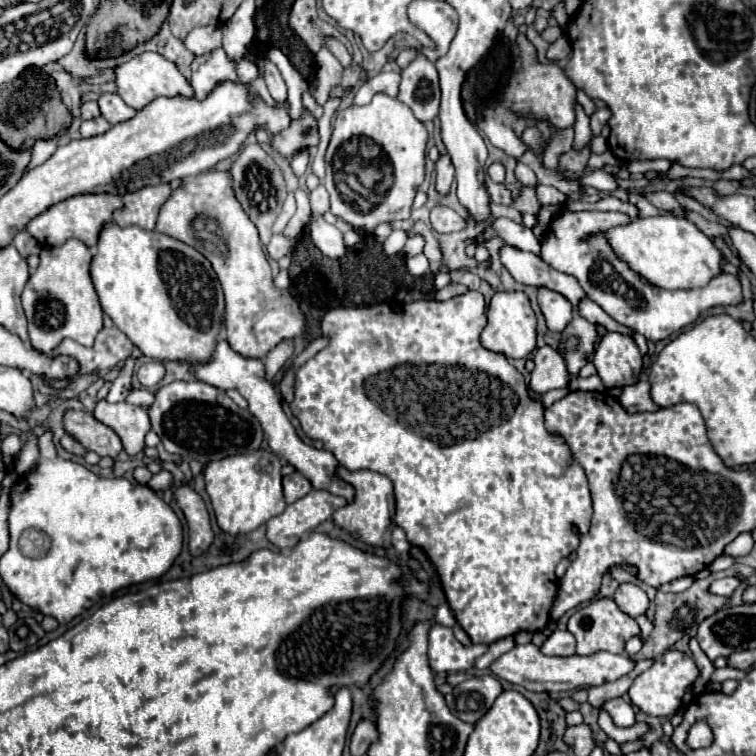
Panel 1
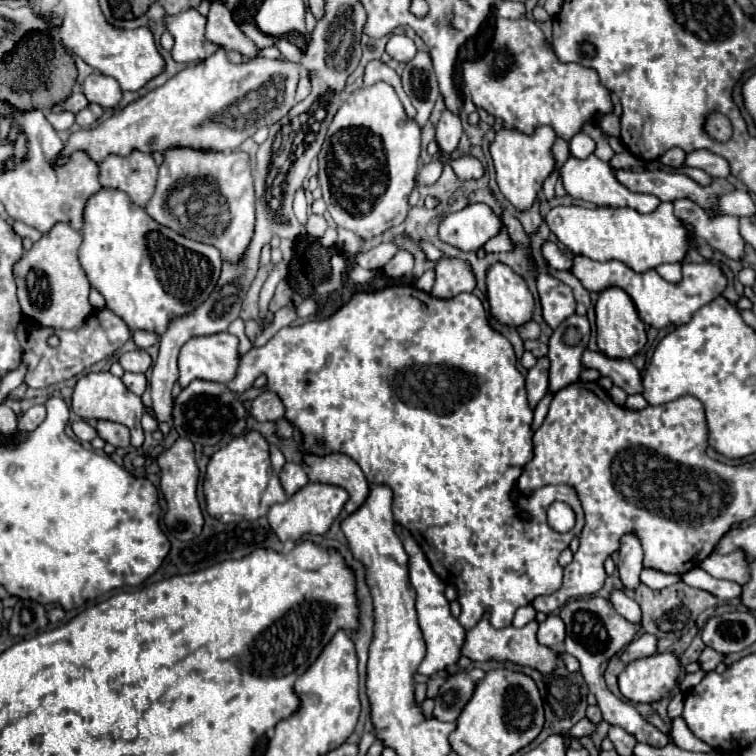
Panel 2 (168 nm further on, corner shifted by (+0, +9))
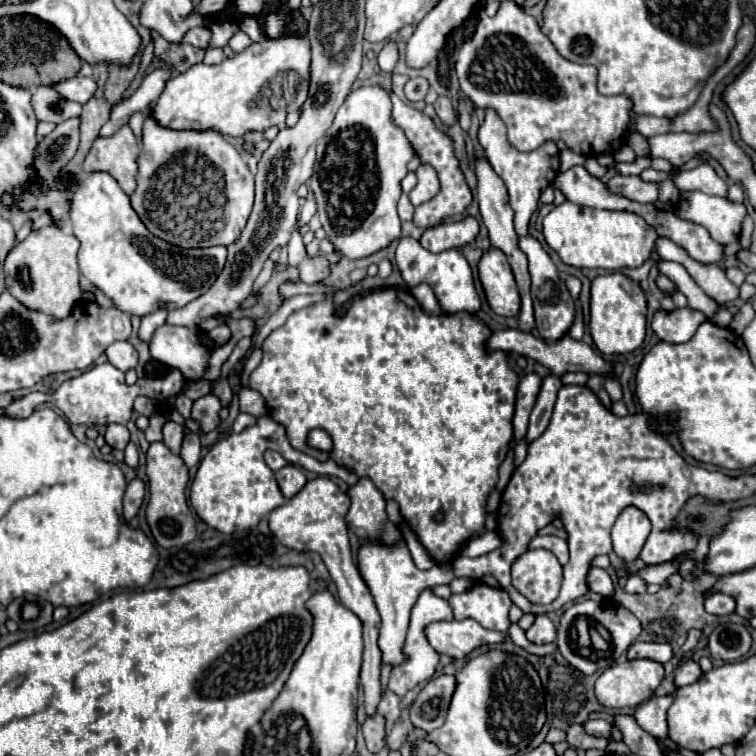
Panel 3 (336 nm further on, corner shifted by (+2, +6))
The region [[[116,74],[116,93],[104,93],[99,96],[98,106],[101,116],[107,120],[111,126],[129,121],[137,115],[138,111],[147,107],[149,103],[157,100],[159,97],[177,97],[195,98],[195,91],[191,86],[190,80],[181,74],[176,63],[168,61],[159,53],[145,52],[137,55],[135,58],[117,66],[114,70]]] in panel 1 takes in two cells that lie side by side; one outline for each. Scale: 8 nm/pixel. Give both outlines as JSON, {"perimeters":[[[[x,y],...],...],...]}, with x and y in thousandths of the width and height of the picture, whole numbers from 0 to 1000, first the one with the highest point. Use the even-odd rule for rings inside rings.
{"perimeters":[[[[192,69],[181,73],[179,77],[155,87],[151,93],[153,98],[155,124],[160,131],[176,142],[179,147],[187,147],[197,136],[208,132],[210,128],[234,128],[258,130],[258,120],[253,114],[251,106],[239,98],[233,83],[222,81],[210,70]]],[[[138,123],[131,127],[130,140],[132,142],[134,153],[142,159],[147,167],[171,160],[181,152],[176,142],[171,142],[157,124]]]]}

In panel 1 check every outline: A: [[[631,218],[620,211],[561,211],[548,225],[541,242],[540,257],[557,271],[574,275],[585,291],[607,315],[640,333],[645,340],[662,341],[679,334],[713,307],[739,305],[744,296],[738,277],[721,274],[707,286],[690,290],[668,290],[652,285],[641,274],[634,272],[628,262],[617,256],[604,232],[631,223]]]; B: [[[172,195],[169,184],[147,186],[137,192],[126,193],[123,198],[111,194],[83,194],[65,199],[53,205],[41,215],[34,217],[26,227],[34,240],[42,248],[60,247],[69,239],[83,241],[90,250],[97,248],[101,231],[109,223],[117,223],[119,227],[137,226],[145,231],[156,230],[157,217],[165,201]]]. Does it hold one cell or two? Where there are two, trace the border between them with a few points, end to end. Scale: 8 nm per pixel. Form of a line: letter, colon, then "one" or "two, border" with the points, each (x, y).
A: one
B: two, border (122, 198), (123, 207), (119, 208), (112, 215), (114, 221)

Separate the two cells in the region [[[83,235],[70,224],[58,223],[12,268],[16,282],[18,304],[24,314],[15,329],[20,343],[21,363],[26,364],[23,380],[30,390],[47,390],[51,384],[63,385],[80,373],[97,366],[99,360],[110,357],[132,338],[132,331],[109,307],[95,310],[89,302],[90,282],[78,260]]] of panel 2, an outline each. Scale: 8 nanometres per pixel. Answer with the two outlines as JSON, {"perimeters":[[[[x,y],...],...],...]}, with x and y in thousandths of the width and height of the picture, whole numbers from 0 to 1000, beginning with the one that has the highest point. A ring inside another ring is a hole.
{"perimeters":[[[[77,295],[56,308],[40,331],[32,332],[16,354],[24,402],[32,421],[54,431],[83,437],[106,434],[112,429],[124,407],[118,399],[122,378],[103,344],[107,321],[110,311],[106,306],[98,304],[93,296]]],[[[144,406],[135,410],[123,409],[112,423],[112,429],[95,437],[54,431],[30,419],[20,440],[29,462],[28,480],[34,481],[30,507],[40,516],[62,516],[60,511],[67,511],[75,505],[82,505],[78,509],[83,509],[91,505],[83,505],[89,500],[97,504],[106,493],[128,484],[126,479],[139,476],[139,474],[144,478],[151,466],[155,466],[171,447],[175,447],[175,438],[168,427]]]]}

